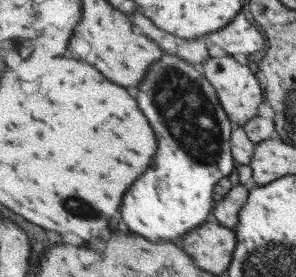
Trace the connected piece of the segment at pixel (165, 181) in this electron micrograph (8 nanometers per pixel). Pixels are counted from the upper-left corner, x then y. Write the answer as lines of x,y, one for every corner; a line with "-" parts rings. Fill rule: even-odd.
168,52
148,66
141,86
137,88
137,104
155,130
157,152
153,156
151,168
147,168
145,174
139,176
139,180
135,180
127,190
121,204
121,214
129,230
135,234
155,242
171,240
178,243
187,232
199,228
207,222
207,218
211,218
216,203
213,199
215,184
229,177
238,165
230,149
231,123
216,90
206,77
186,60

